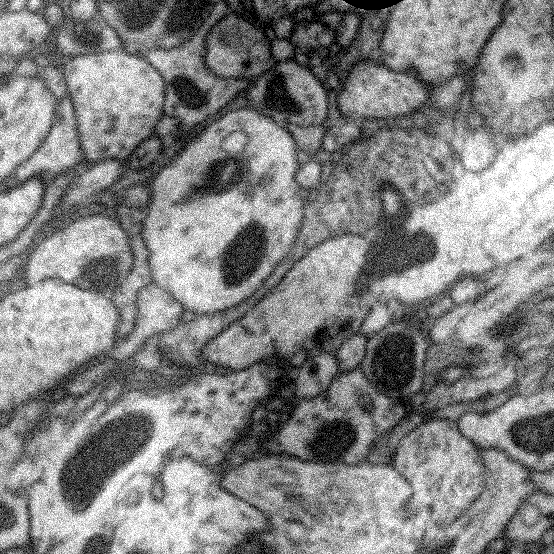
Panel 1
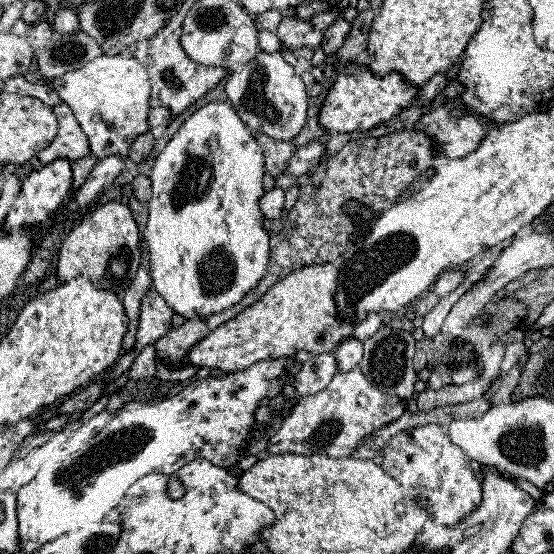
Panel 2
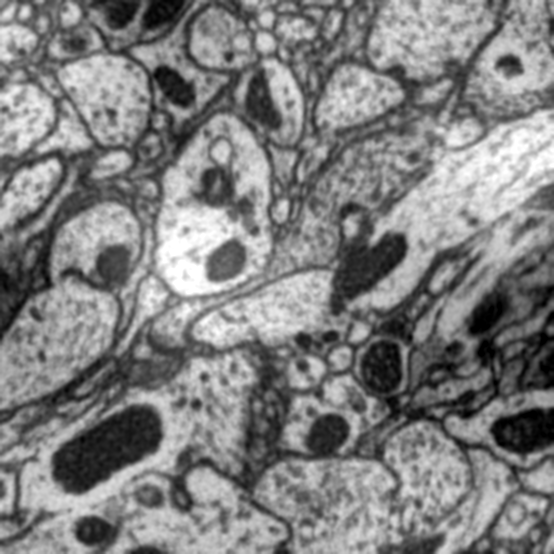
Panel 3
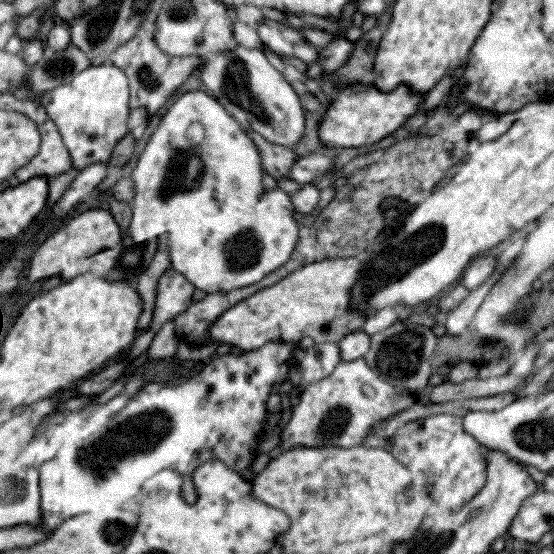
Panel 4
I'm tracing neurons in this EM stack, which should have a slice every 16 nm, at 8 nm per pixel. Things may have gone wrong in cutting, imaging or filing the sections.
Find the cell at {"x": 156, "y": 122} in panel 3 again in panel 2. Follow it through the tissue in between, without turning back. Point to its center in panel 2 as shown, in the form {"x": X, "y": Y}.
{"x": 158, "y": 117}

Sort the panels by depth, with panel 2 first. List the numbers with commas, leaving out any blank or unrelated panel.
2, 4, 1, 3

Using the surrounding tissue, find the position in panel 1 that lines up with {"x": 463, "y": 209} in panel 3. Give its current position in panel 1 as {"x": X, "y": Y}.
{"x": 481, "y": 242}

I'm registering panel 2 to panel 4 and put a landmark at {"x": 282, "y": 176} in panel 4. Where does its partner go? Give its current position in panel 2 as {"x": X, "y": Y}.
{"x": 281, "y": 172}

